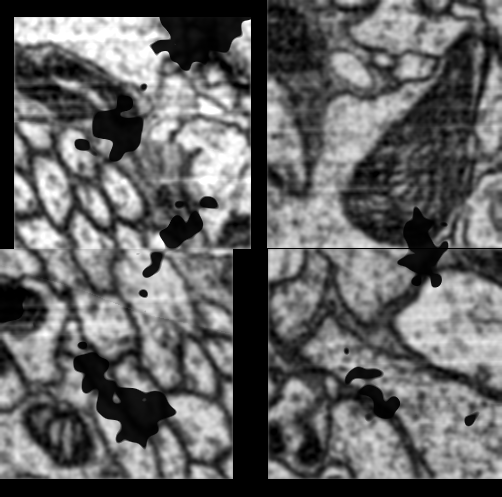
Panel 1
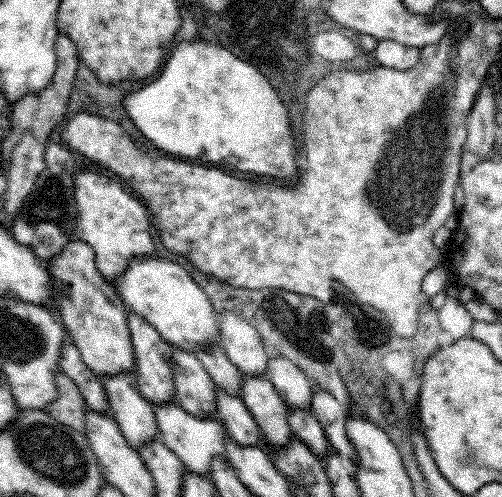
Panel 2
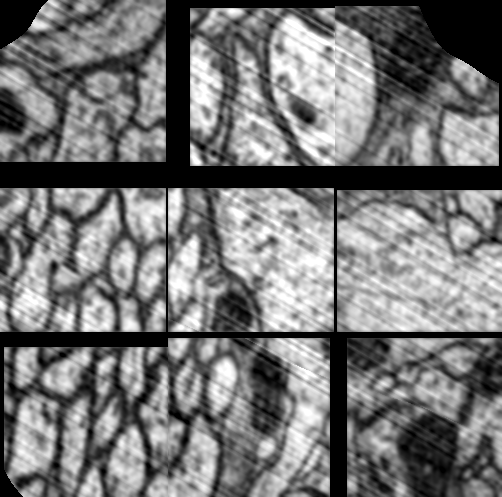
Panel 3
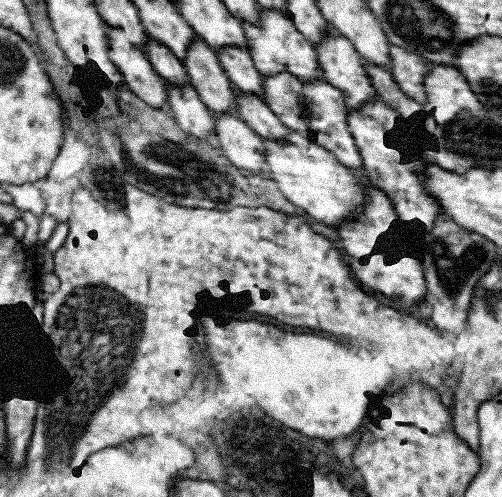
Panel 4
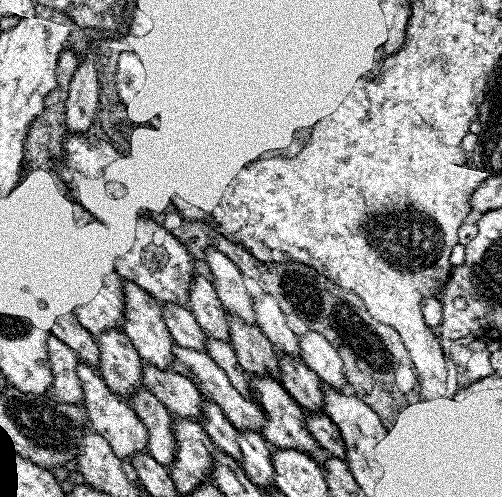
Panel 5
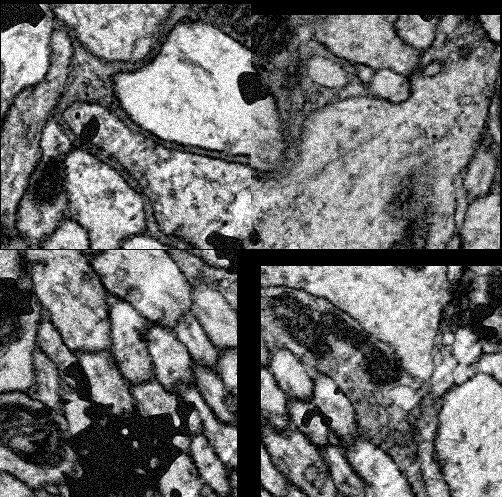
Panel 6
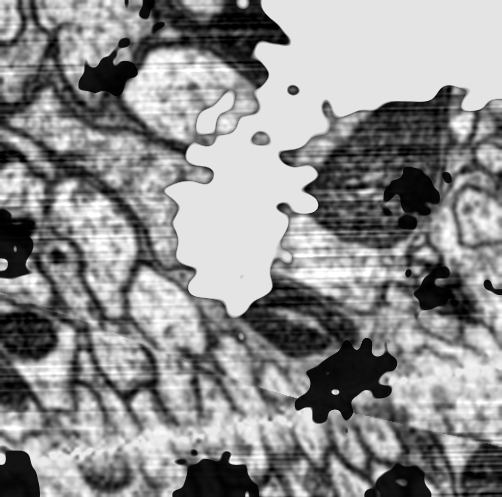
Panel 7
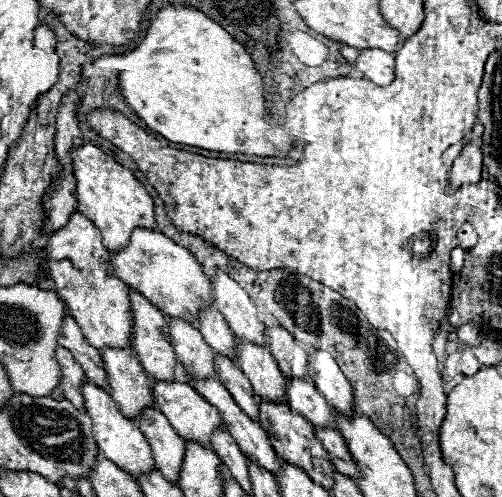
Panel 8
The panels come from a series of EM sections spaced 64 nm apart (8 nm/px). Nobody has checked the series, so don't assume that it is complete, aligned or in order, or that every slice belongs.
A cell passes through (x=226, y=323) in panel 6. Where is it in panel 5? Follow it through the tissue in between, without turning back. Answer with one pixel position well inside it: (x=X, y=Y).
(x=227, y=280)

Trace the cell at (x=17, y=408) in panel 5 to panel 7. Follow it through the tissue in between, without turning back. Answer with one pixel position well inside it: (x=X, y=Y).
(x=101, y=469)

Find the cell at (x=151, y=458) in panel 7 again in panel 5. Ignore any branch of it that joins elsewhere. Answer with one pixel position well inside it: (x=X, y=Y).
(x=109, y=416)

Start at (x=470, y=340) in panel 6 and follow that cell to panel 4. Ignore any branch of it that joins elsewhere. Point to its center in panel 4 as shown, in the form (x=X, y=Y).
(x=26, y=197)

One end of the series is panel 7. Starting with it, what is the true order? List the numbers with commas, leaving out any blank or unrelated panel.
7, 1, 4, 2, 6, 8, 3, 5

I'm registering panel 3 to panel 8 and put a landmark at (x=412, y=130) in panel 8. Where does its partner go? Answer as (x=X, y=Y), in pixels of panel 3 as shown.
(x=445, y=307)

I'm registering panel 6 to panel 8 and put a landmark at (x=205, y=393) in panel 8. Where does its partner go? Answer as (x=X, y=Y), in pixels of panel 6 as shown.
(x=178, y=389)

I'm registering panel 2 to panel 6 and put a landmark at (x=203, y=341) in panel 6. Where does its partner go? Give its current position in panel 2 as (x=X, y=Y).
(x=220, y=357)

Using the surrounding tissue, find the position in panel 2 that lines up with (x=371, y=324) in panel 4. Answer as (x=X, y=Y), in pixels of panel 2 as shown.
(x=136, y=164)

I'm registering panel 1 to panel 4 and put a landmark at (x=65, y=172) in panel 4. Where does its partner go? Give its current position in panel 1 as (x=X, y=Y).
(x=167, y=128)

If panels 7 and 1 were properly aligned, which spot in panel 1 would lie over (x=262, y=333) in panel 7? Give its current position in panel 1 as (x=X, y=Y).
(x=38, y=102)

